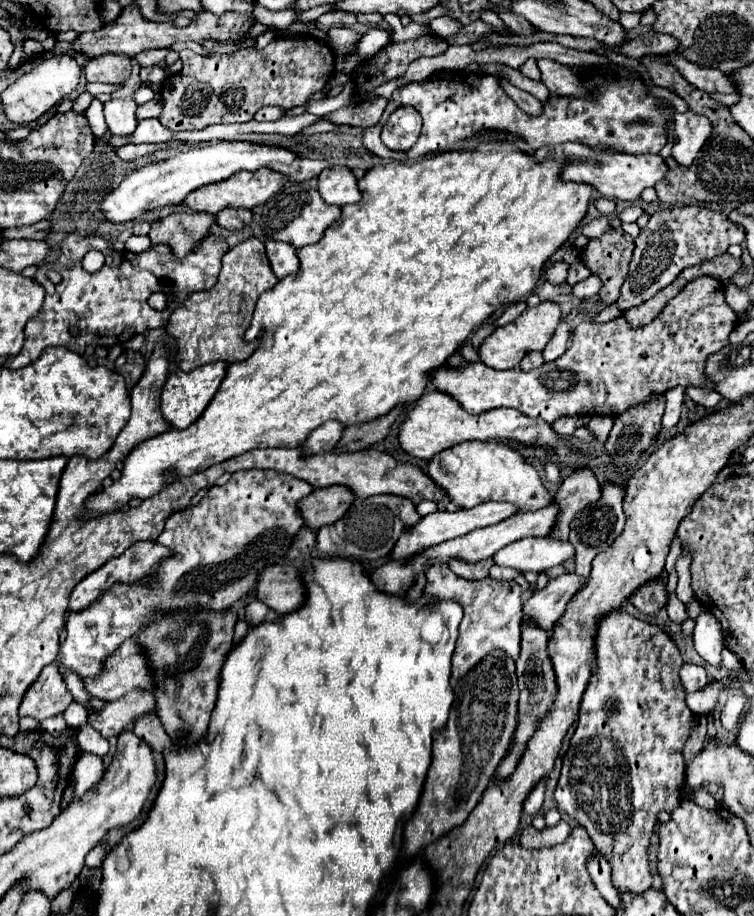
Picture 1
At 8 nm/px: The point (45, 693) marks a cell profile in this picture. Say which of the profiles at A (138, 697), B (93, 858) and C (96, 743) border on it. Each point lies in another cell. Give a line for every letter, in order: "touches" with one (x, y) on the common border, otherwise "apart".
A: apart
B: apart
C: apart

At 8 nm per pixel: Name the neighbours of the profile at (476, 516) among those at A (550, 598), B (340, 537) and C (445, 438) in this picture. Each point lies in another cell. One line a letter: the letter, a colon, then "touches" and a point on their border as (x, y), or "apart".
A: apart
B: touches (395, 543)
C: apart

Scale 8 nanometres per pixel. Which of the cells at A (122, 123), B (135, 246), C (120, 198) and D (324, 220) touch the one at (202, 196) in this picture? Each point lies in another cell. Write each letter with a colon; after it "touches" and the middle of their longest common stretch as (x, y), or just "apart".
A: apart
B: apart
C: touches (221, 180)
D: touches (273, 195)

